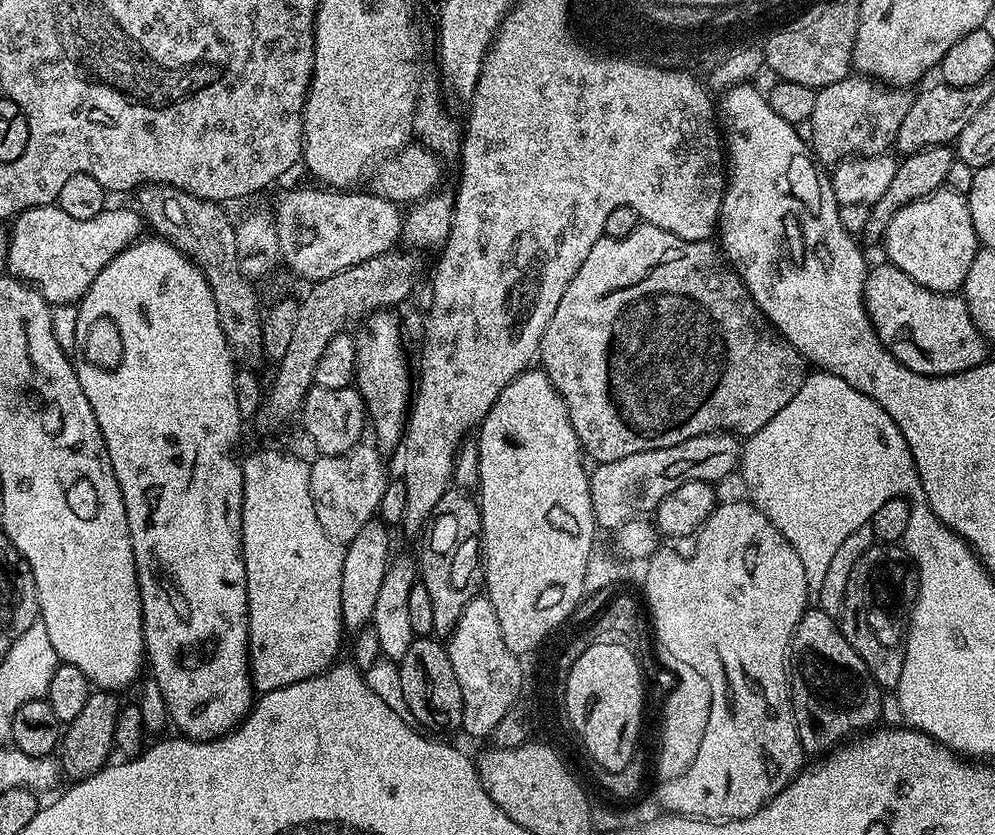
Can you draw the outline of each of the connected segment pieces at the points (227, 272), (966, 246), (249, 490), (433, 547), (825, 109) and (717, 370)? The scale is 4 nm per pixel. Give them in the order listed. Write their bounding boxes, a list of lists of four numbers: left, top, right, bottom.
[[135,184,262,352],[882,190,978,293],[242,448,346,693],[418,490,484,638],[810,74,912,166],[538,223,806,464]]

